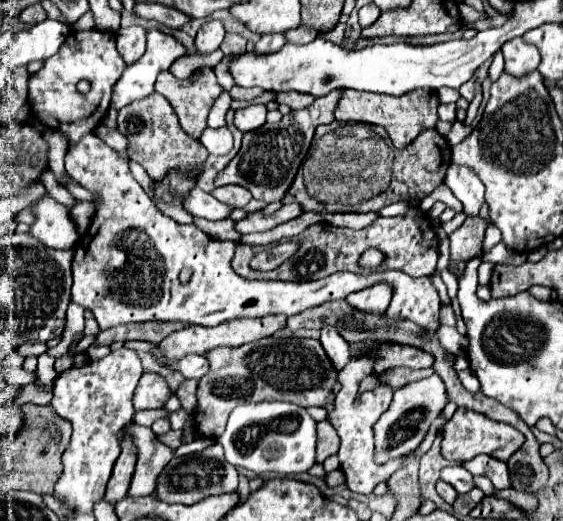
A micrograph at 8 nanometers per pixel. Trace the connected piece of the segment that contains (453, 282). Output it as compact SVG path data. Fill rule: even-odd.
M444 269L444 271L439 273L443 282L447 287L447 293L451 299L457 296L459 282L455 275L451 274L448 269Z

